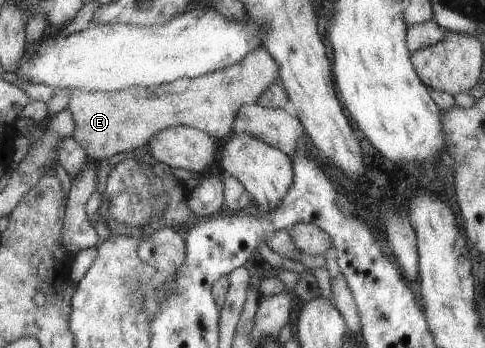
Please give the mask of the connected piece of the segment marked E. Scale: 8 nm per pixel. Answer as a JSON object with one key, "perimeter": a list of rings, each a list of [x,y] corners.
{"perimeter":[[[264,47],[255,48],[239,63],[191,79],[176,79],[151,87],[126,87],[119,91],[85,91],[69,88],[69,102],[65,109],[70,113],[75,130],[72,139],[85,152],[88,160],[99,162],[116,153],[133,151],[147,145],[155,134],[175,125],[194,127],[223,141],[230,134],[238,110],[244,105],[253,105],[272,83],[278,82],[279,66]]]}

